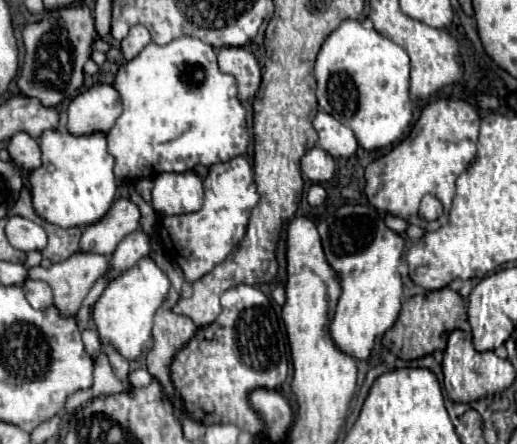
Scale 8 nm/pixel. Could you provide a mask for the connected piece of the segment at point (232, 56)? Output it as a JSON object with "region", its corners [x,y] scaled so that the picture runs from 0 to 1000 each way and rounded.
{"region":[[[429,106],[422,119],[422,151],[460,182],[464,227],[480,227],[503,196],[503,146],[495,128],[468,106]]]}

